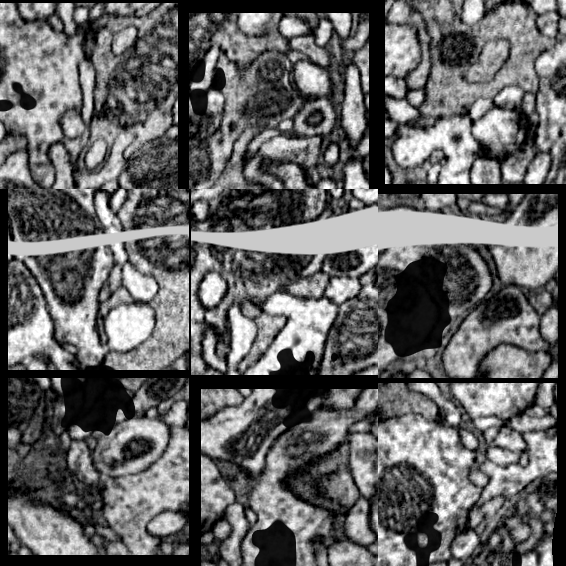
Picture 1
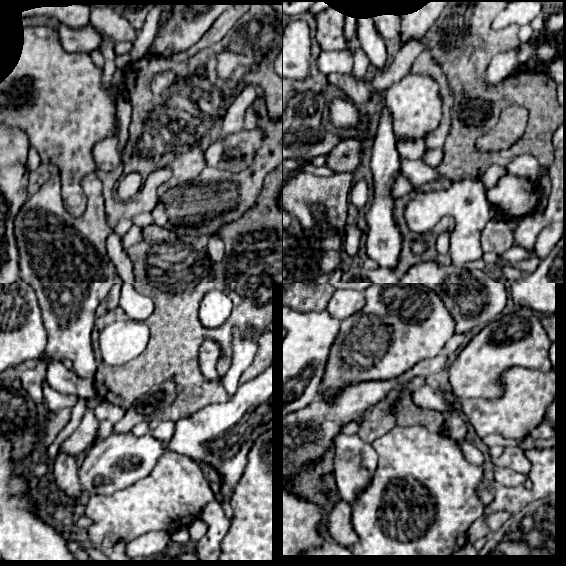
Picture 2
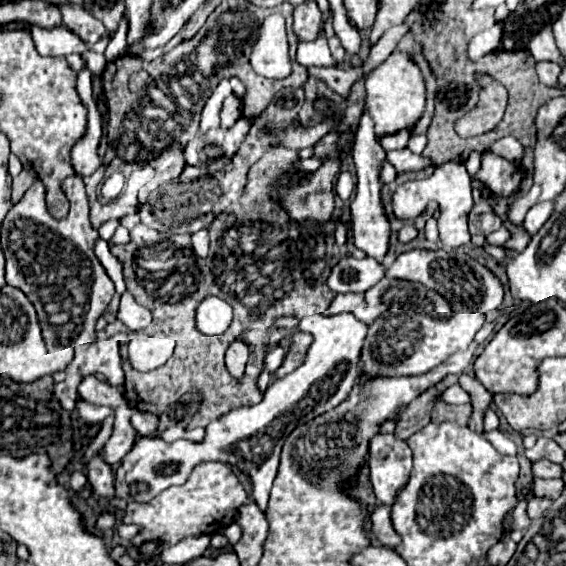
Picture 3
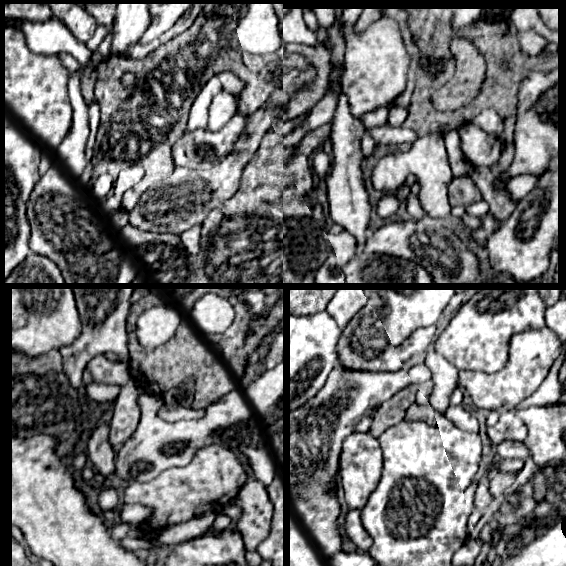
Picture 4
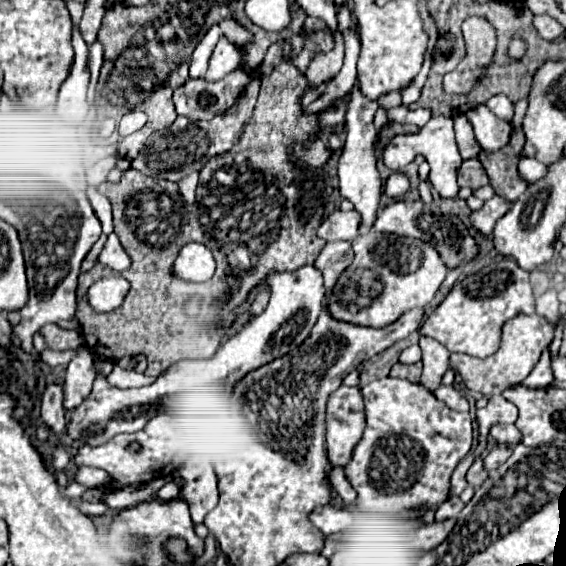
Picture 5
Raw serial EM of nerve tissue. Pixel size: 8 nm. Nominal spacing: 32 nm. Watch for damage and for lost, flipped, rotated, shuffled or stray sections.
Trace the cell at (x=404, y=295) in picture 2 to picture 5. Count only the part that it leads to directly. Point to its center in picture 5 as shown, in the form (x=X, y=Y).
(x=390, y=274)

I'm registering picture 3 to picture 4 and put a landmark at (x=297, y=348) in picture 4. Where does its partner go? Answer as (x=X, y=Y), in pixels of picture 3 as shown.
(x=325, y=349)

